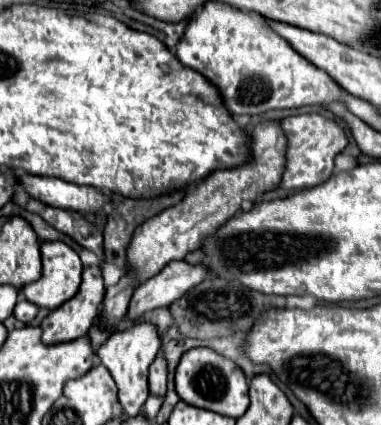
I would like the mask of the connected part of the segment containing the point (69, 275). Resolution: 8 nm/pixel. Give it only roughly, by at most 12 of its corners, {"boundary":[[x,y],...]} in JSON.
{"boundary":[[62,241],[42,243],[42,277],[26,301],[56,309],[82,283],[82,261]]}

